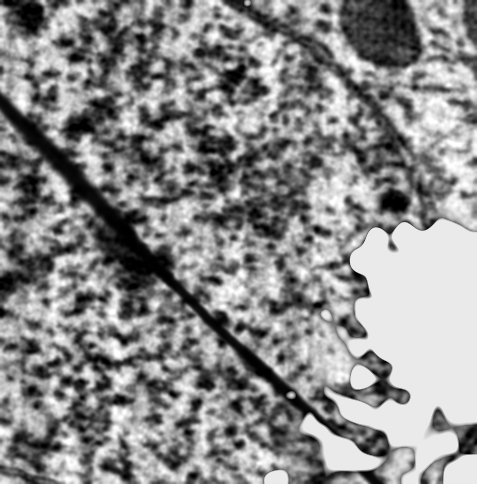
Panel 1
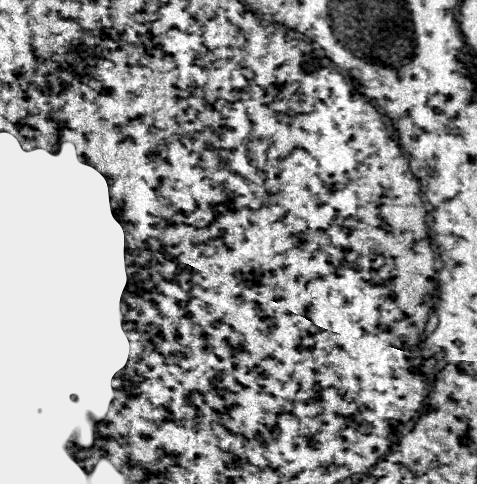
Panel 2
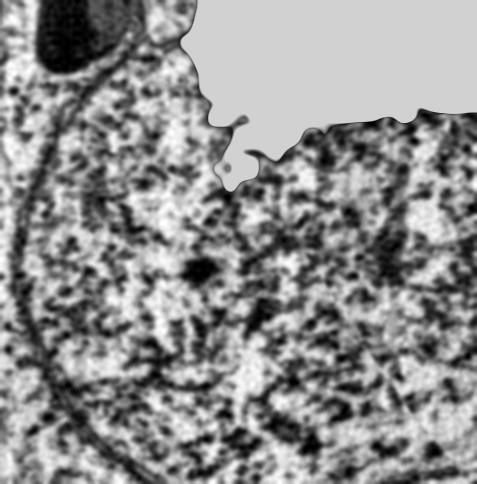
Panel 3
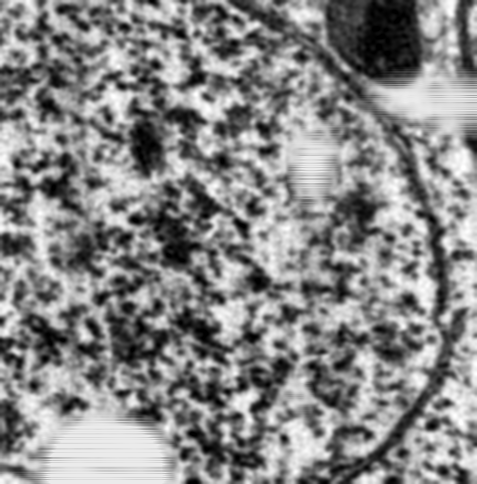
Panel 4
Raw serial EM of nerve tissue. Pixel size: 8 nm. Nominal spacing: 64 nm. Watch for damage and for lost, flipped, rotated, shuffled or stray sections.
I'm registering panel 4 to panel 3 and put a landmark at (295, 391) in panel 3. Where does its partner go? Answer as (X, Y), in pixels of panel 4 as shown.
(186, 397)

